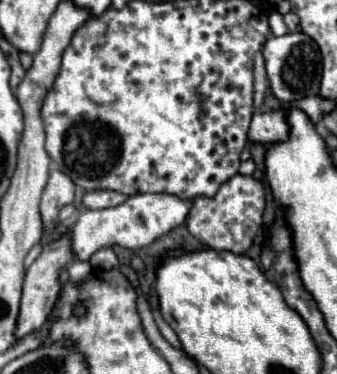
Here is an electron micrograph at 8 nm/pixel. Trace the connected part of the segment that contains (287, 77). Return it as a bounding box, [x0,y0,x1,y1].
[263,32,321,102]

